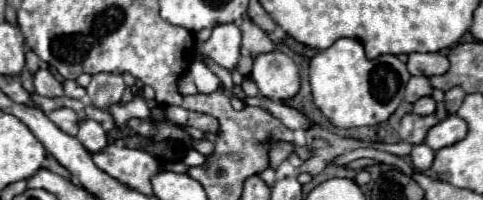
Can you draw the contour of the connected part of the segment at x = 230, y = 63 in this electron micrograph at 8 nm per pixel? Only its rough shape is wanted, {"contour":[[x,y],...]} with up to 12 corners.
{"contour":[[217,24],[197,50],[233,70],[239,62],[241,30]]}

